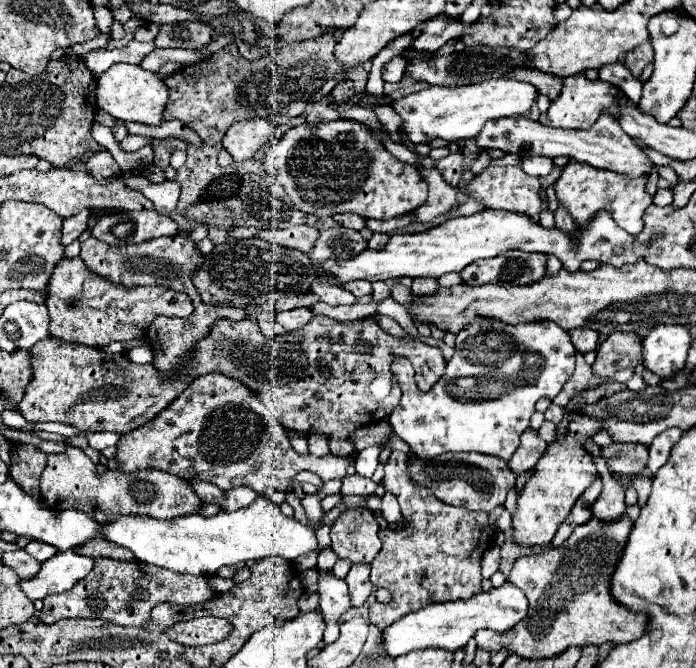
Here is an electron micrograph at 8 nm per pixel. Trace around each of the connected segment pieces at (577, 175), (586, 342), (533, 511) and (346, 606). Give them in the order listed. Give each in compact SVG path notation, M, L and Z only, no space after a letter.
M570 160L568 166L562 170L562 176L556 182L554 190L556 190L556 200L568 210L576 226L580 226L582 230L588 228L588 224L592 222L598 210L606 210L618 226L622 226L628 234L638 236L644 226L642 212L652 204L652 196L646 192L644 186L646 186L646 180L642 178L626 180L624 176L616 176L616 172L596 170L596 168L590 168L590 164Z
M576 328L574 332L570 332L570 336L572 336L572 342L580 354L596 350L596 346L600 342L600 334L590 328Z
M574 414L570 422L570 434L562 442L556 440L548 444L546 452L538 460L536 472L524 484L516 502L516 512L512 514L512 540L518 546L548 546L578 496L588 488L588 484L592 484L598 472L582 444L584 440L590 440L594 432L598 432L598 424L594 424L594 420L590 420L586 414Z
M318 572L318 596L320 596L320 610L326 620L324 630L324 644L330 644L338 638L338 618L350 610L350 594L346 580L336 578L330 572Z

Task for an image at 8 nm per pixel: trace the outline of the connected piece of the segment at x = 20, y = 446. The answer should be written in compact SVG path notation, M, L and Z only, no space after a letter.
M10 442L10 478L32 498L40 498L40 474L46 468L48 454L32 444Z

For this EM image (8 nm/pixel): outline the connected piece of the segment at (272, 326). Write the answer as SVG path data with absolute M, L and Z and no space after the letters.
M260 320L260 322L258 322L258 328L260 328L260 332L262 332L266 338L274 338L274 336L278 336L278 334L288 332L288 330L284 330L276 320Z

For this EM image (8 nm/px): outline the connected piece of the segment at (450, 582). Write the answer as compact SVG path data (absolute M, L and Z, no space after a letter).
M398 450L390 454L388 464L384 466L384 488L398 496L400 508L410 526L378 532L382 550L370 564L370 578L376 588L390 590L392 602L372 604L370 622L382 630L394 620L418 612L418 608L424 608L426 604L466 600L480 592L480 560L482 554L494 546L494 532L488 528L488 514L474 514L466 512L466 508L440 504L440 500L434 500L426 488L418 488L418 484L406 476L406 468L408 456Z

